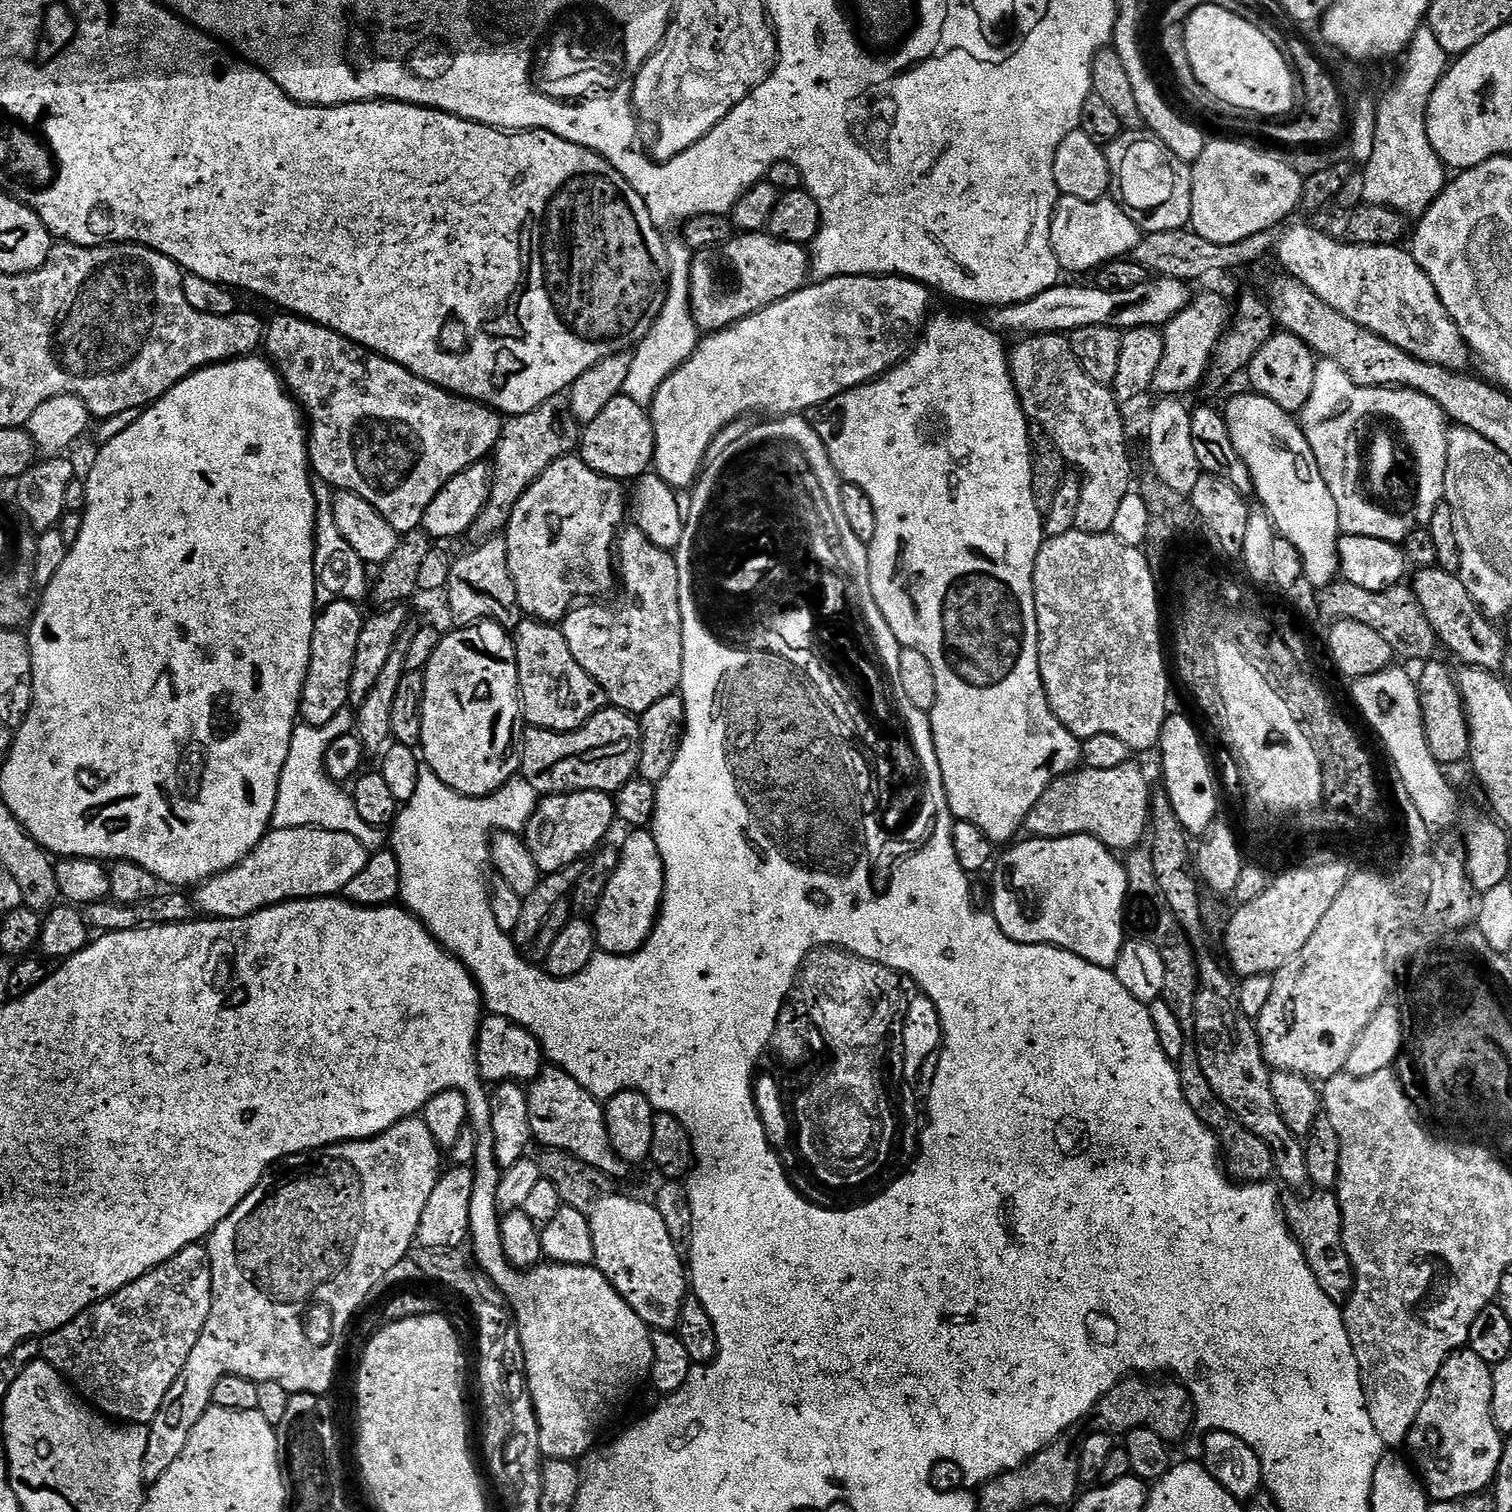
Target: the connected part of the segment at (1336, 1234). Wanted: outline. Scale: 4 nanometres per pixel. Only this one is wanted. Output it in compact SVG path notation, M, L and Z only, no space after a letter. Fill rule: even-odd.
M1312 1190L1305 1200L1300 1200L1292 1209L1287 1209L1286 1223L1299 1242L1300 1249L1304 1251L1304 1257L1314 1278L1318 1278L1322 1294L1326 1294L1326 1298L1338 1305L1347 1304L1356 1285L1356 1275L1350 1262L1350 1254L1346 1254L1340 1204L1335 1195L1328 1190Z

